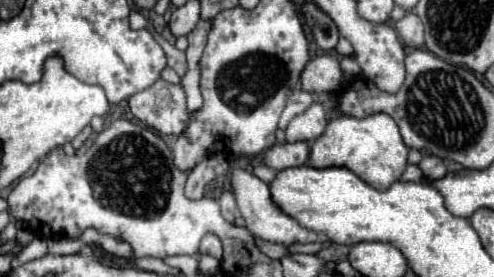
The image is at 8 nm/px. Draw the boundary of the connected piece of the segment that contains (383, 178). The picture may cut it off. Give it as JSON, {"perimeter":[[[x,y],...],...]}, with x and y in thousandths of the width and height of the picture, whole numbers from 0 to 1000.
{"perimeter":[[[759,408],[735,430],[686,415],[666,437],[658,480],[630,523],[630,596],[654,603],[702,603],[727,646],[759,682],[787,682],[791,661],[808,653],[824,603],[828,531],[816,516],[804,444],[783,408]]]}

